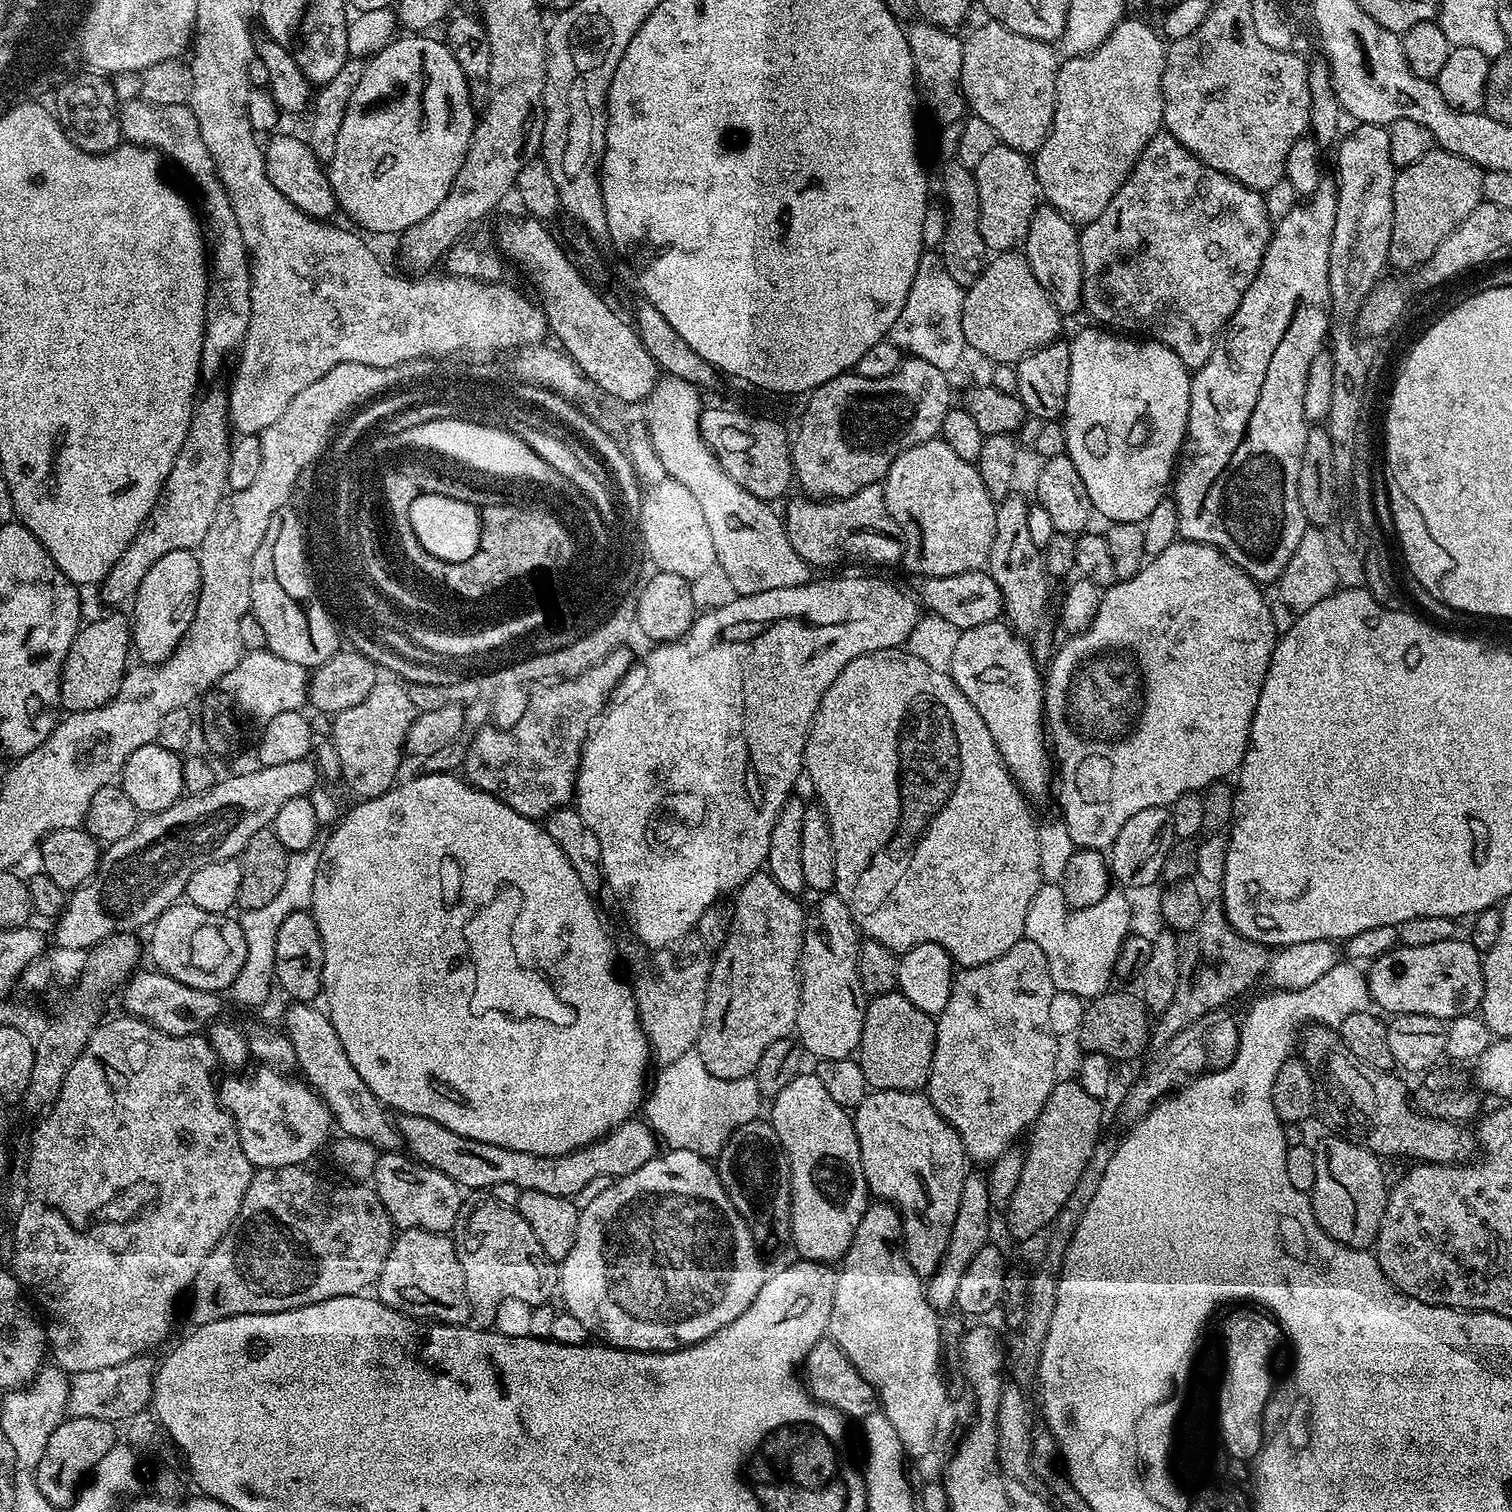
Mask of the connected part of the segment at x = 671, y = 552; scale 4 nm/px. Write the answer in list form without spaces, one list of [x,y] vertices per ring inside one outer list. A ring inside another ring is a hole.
[[[667,478],[649,487],[639,501],[639,516],[643,551],[652,555],[657,569],[694,581],[717,563],[710,526],[706,526],[702,506],[698,506],[694,494],[690,494],[682,482]]]

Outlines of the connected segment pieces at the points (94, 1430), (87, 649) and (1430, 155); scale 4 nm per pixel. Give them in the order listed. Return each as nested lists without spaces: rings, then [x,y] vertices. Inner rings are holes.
[[[66,1418],[50,1434],[50,1442],[46,1442],[46,1450],[42,1454],[42,1462],[38,1462],[34,1473],[38,1490],[52,1504],[53,1509],[72,1505],[81,1491],[80,1483],[87,1472],[92,1472],[104,1463],[104,1455],[113,1451],[116,1432],[111,1423],[98,1418]]]
[[[120,610],[109,611],[109,616],[93,624],[85,623],[76,634],[60,671],[60,707],[65,713],[100,708],[118,694],[130,664],[130,620],[125,613],[123,616],[116,611]]]
[[[1439,150],[1428,152],[1417,164],[1411,164],[1397,171],[1396,181],[1394,182],[1394,227],[1396,228],[1396,236],[1395,240],[1392,241],[1392,256],[1396,263],[1407,265],[1424,259],[1424,256],[1428,256],[1429,252],[1432,252],[1433,247],[1442,243],[1481,204],[1484,200],[1484,173],[1484,169],[1479,168],[1474,162],[1470,162],[1458,154],[1450,154],[1449,152],[1441,152]]]

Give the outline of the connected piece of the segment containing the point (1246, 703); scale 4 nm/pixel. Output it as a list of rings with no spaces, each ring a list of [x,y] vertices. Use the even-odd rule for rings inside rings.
[[[1177,539],[1175,544],[1166,546],[1162,554],[1151,557],[1138,574],[1134,574],[1129,580],[1117,579],[1114,587],[1103,589],[1094,622],[1090,622],[1086,631],[1069,635],[1068,641],[1065,644],[1063,641],[1057,647],[1052,663],[1047,665],[1046,675],[1043,677],[1046,736],[1055,760],[1054,779],[1050,788],[1053,793],[1056,791],[1056,804],[1060,807],[1059,819],[1064,821],[1077,849],[1111,849],[1114,838],[1118,838],[1118,830],[1122,830],[1122,826],[1126,826],[1126,822],[1134,818],[1138,810],[1171,806],[1187,792],[1199,793],[1215,780],[1231,777],[1231,772],[1233,775],[1243,764],[1252,733],[1254,710],[1258,706],[1262,682],[1268,673],[1270,658],[1278,639],[1276,620],[1260,592],[1263,592],[1261,585],[1250,579],[1238,565],[1230,562],[1214,546]],[[1100,768],[1108,772],[1105,780],[1100,780]]]

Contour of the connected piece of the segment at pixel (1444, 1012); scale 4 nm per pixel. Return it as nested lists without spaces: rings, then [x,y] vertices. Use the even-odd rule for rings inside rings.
[[[1460,939],[1430,942],[1430,946],[1418,946],[1417,948],[1397,946],[1392,951],[1371,961],[1366,975],[1373,1005],[1377,1009],[1385,1008],[1388,1014],[1398,1016],[1422,1014],[1445,1022],[1456,1016],[1473,1015],[1479,1009],[1480,1000],[1484,996],[1484,965],[1481,953],[1477,952],[1474,945],[1467,939]]]

